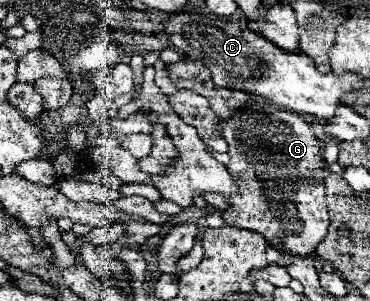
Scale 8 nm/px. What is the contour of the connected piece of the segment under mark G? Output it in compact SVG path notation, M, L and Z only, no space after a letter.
M249 95L247 103L237 109L229 119L219 121L215 127L221 131L223 139L229 145L231 163L227 165L229 175L237 183L237 195L229 197L229 207L223 211L227 223L237 223L239 227L253 229L265 237L267 243L273 243L283 253L289 255L313 255L317 245L325 239L329 229L329 211L325 205L325 169L323 143L315 135L311 123L301 115L291 111L281 111L283 107L269 103L257 95Z

